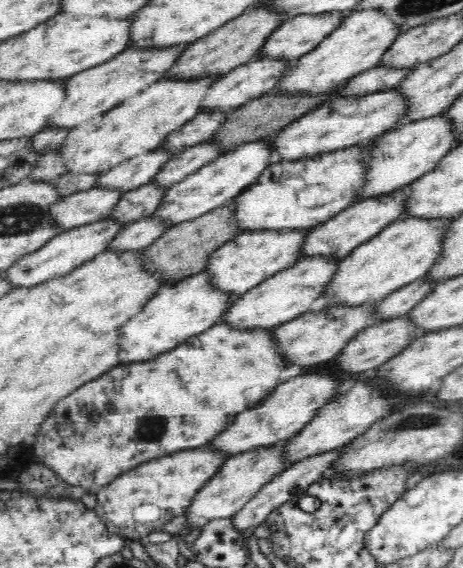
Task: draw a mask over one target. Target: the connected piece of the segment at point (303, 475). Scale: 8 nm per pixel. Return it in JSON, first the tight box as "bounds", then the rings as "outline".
{"bounds":[234,452,334,530],"outline":[[[327,452],[317,457],[304,459],[303,462],[294,463],[292,466],[283,469],[279,474],[275,474],[270,482],[266,485],[249,501],[241,511],[234,515],[236,526],[241,530],[246,528],[259,528],[260,524],[265,523],[268,515],[277,509],[281,504],[290,501],[297,493],[305,490],[309,485],[318,481],[318,477],[325,471],[325,467],[330,463],[334,457],[333,452]]]}

